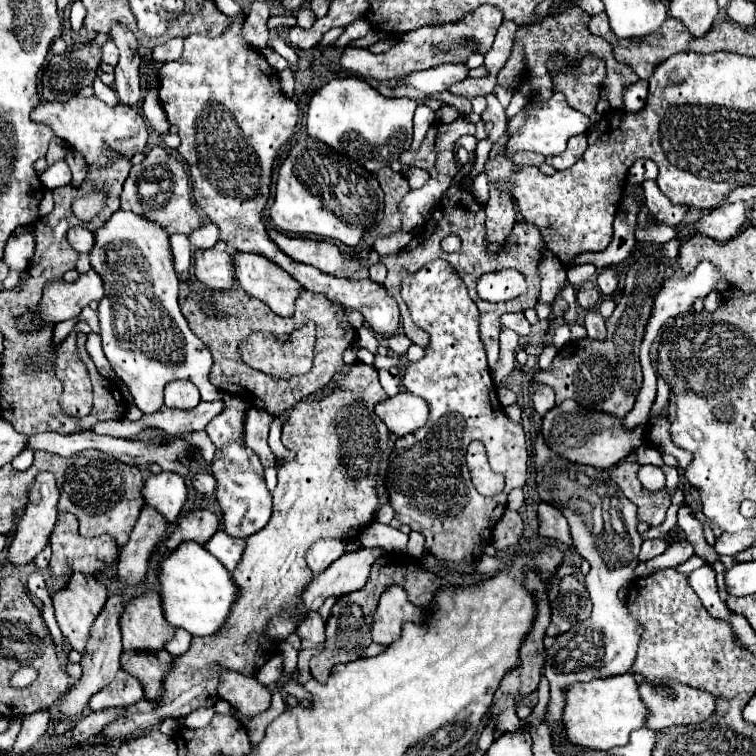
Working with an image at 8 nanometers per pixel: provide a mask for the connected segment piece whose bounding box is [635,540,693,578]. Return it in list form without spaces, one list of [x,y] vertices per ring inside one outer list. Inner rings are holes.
[[[683,540],[683,542],[675,542],[675,544],[669,544],[669,548],[661,554],[661,556],[655,556],[647,562],[641,562],[637,568],[635,568],[635,576],[641,578],[641,576],[649,576],[657,570],[665,570],[665,568],[675,568],[679,566],[681,562],[689,560],[693,556],[693,546]]]

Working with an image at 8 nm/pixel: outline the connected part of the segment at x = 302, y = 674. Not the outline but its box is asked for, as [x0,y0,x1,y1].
[297,643,324,685]

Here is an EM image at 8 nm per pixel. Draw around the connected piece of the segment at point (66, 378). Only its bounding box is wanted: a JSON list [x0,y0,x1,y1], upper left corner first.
[55,320,93,418]

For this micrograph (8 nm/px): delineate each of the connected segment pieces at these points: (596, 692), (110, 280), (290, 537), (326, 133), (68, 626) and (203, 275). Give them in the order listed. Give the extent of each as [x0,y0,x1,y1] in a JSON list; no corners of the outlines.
[[563,672,649,750],[89,210,223,414],[105,364,389,740],[307,76,419,172],[53,572,107,652],[195,242,237,290]]

